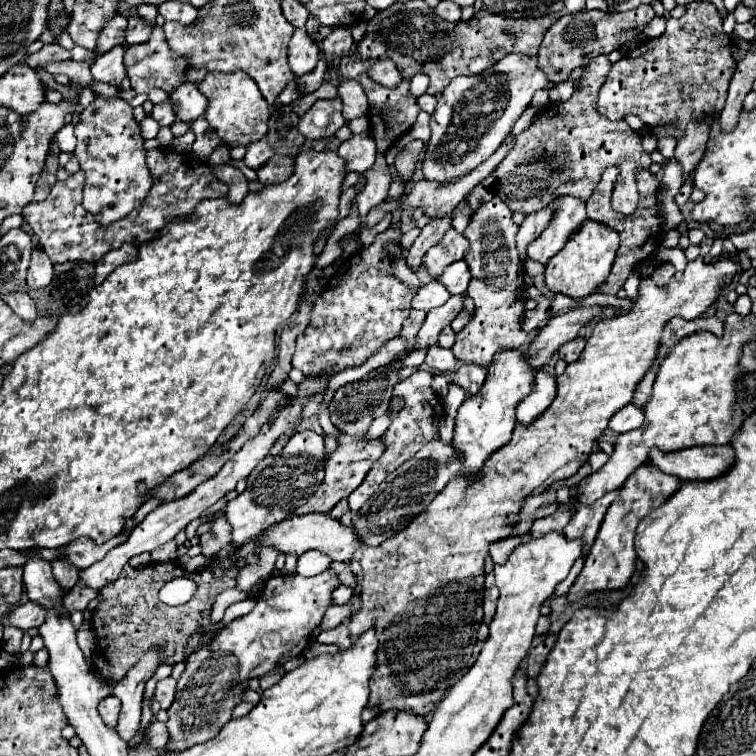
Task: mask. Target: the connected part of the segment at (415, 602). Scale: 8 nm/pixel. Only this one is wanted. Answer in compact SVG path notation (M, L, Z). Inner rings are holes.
M698 258L688 262L682 280L672 278L666 288L660 288L652 278L644 278L640 282L640 296L630 312L600 320L594 326L580 358L574 364L568 364L566 372L558 376L558 396L554 402L530 426L516 426L512 440L486 460L482 468L484 474L476 478L456 476L450 480L442 494L438 494L430 506L426 506L426 510L406 526L406 530L380 544L378 550L384 550L384 554L374 558L374 568L364 568L364 580L360 584L360 588L364 588L362 610L348 620L352 642L358 640L368 628L376 630L376 638L380 642L380 664L370 680L370 704L380 704L382 710L412 710L418 716L428 716L436 710L450 686L458 682L458 678L462 678L476 660L474 646L478 642L476 634L482 624L484 560L490 544L510 534L510 526L518 522L518 512L528 496L544 492L556 480L574 476L580 466L588 462L602 432L608 428L608 420L614 416L614 412L630 404L634 386L638 386L638 382L654 366L666 322L674 316L684 316L686 320L700 317L718 302L720 292L738 272L740 264L732 258L712 262Z

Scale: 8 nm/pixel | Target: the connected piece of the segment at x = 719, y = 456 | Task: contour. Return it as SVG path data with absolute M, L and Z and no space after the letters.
M698 446L686 448L672 454L660 450L650 452L650 462L656 464L662 472L674 474L680 480L714 480L724 474L730 464L734 464L734 448L726 446Z

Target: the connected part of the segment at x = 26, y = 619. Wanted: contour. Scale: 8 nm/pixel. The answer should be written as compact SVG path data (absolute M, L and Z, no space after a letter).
M26 602L24 606L16 606L8 616L10 624L24 630L24 632L30 628L38 628L44 622L44 618L46 618L46 610L34 602Z

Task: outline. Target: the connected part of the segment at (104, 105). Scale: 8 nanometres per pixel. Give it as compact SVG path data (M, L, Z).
M96 98L82 112L76 126L76 138L78 146L74 156L86 176L84 208L94 214L98 224L108 226L140 206L154 182L146 166L144 138L132 116L132 106L122 98Z

